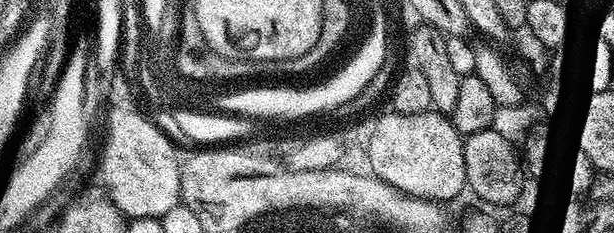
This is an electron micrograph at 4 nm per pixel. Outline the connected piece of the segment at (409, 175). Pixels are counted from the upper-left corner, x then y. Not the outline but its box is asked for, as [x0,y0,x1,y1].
[368,108,466,204]

